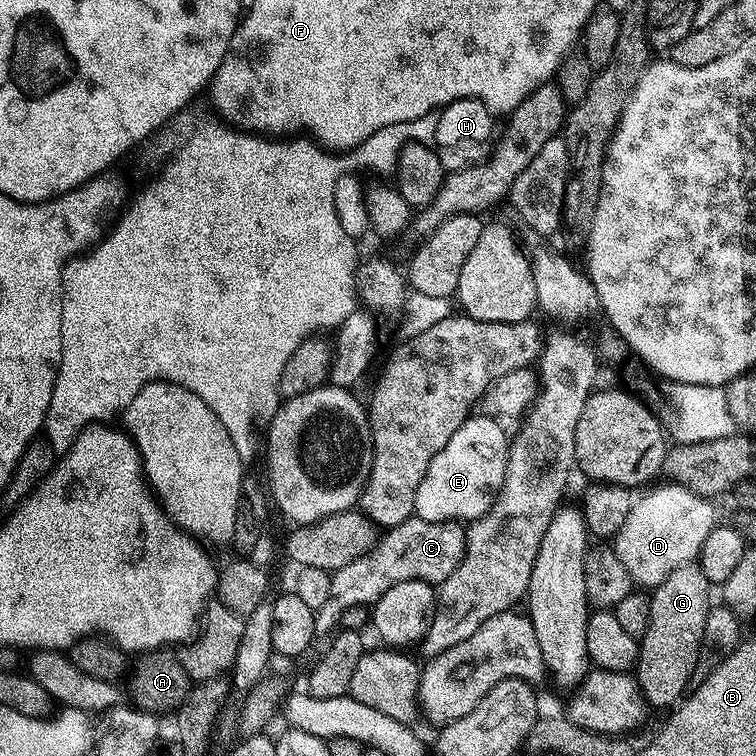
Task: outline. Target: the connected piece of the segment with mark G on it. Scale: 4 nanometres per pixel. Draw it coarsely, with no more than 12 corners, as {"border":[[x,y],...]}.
{"border":[[699,563],[650,592],[634,675],[653,709],[689,691],[710,585]]}

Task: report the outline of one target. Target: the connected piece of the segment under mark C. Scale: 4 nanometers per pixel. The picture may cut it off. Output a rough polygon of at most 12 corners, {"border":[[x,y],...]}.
{"border":[[409,522],[331,573],[315,609],[331,633],[390,586],[433,586],[464,557],[465,525]]}

